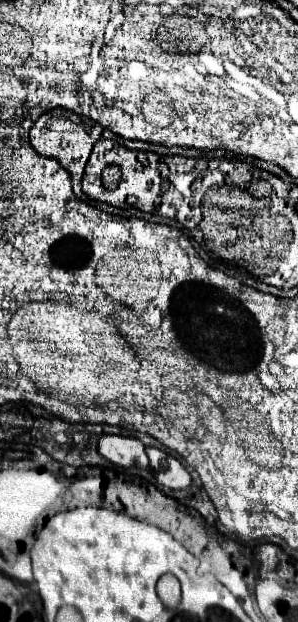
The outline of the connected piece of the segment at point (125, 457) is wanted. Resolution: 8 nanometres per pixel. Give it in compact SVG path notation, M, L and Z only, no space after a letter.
M103 435L99 439L99 453L119 465L119 467L139 467L147 469L149 459L145 455L145 447L135 437L123 437L123 435Z

